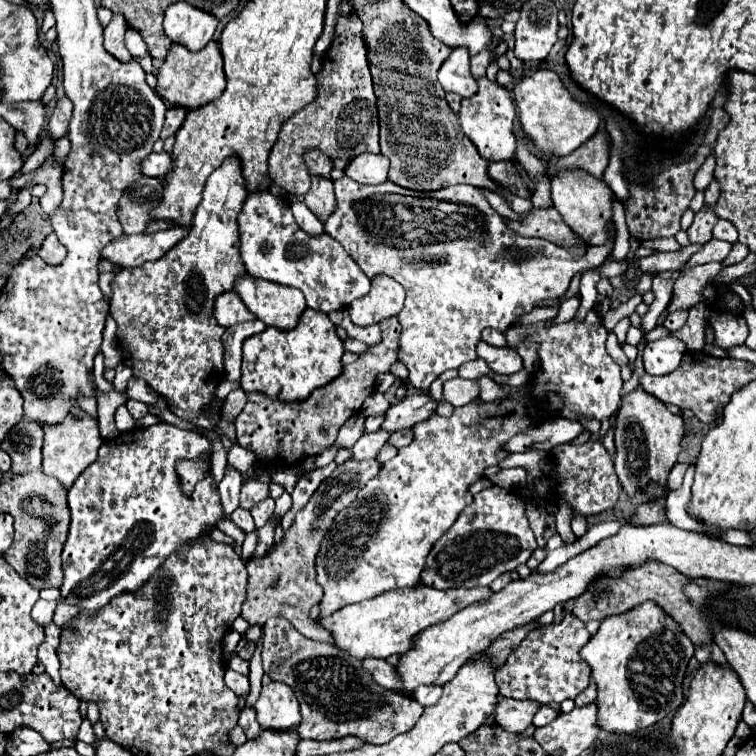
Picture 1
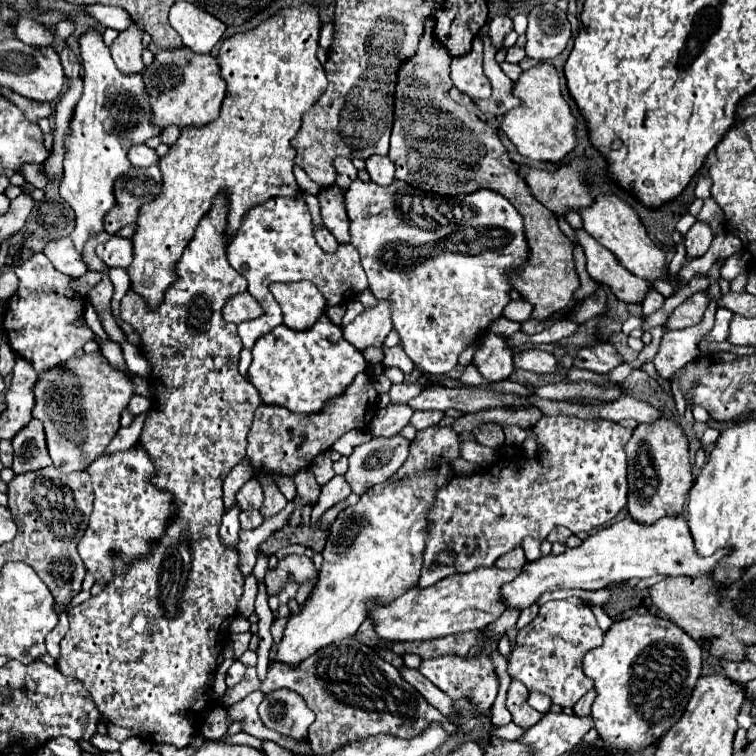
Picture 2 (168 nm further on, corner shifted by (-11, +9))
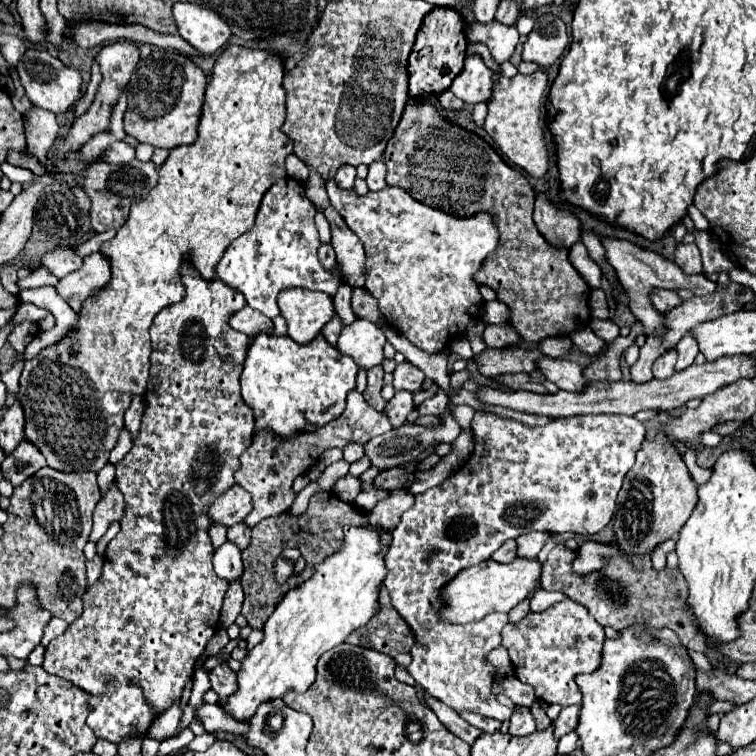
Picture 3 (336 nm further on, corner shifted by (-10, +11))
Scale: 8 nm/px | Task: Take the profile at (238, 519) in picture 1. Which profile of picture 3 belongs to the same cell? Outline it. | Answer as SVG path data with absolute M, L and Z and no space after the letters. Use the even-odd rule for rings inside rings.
M238 522L234 524L232 528L228 528L228 534L226 534L228 542L236 544L240 550L244 550L248 544L250 544L250 530L246 528L244 522Z

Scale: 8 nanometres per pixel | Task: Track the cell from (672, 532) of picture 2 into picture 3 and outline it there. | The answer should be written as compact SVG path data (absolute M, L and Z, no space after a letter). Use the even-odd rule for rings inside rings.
M584 542L578 548L578 556L576 556L572 568L578 574L588 574L588 572L600 570L606 564L606 556L620 556L620 550L614 544L606 546L606 544L598 544L598 542Z

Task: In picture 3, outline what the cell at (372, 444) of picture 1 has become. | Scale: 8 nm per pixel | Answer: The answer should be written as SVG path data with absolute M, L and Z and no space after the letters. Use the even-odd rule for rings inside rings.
M400 390L394 394L394 398L388 402L386 406L386 414L392 422L392 426L402 426L406 422L406 416L408 412L414 410L414 404L412 404L412 394L406 392L406 390Z

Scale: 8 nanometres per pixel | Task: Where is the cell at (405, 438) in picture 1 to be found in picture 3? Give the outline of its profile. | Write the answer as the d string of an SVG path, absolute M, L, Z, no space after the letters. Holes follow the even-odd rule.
M438 388L438 392L436 392L432 398L424 400L424 402L418 406L418 412L420 412L420 414L432 414L432 416L438 416L440 412L444 412L446 402L448 402L448 394L446 394L442 388Z

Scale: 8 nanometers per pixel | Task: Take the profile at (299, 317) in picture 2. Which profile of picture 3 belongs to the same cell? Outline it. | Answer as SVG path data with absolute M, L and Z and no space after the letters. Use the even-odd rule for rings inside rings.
M290 288L280 292L278 296L278 306L280 306L280 314L286 318L288 322L288 334L294 342L298 344L308 344L312 342L324 328L326 322L330 322L334 318L334 304L332 298L324 292L312 292L312 290L302 290L302 288Z

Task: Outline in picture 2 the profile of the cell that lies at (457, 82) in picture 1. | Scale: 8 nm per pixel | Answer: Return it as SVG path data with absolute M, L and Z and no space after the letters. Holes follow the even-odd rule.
M479 36L473 38L471 52L463 58L453 58L451 80L455 88L469 94L473 100L491 96L491 84L483 74L483 40Z

